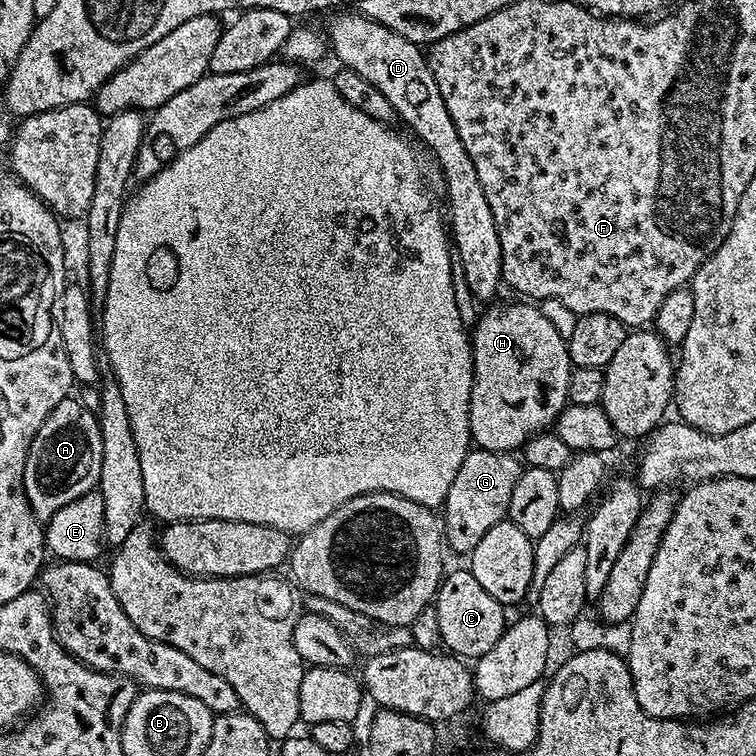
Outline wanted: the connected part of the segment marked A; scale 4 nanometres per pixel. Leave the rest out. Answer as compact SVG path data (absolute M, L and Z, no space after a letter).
M69 398L58 402L58 406L54 406L50 418L46 418L46 422L42 422L42 430L38 430L38 434L26 454L24 489L33 514L42 522L48 521L54 514L58 514L58 510L62 510L62 506L66 506L66 502L74 502L74 498L93 491L99 485L101 470L102 434L98 416L91 413L90 410L86 410L86 407L80 404L79 399Z

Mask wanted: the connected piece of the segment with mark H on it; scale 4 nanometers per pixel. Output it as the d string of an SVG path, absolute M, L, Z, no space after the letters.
M520 302L524 304L500 304L493 303L484 312L484 317L473 327L470 332L472 341L472 393L470 394L470 434L472 435L472 444L476 448L485 448L491 452L510 452L515 453L523 449L524 443L531 440L533 436L551 429L555 425L556 419L560 417L560 412L568 403L568 387L570 386L570 374L574 367L572 359L568 356L568 345L565 337L554 330L550 318L546 318L543 307L537 306L532 302Z

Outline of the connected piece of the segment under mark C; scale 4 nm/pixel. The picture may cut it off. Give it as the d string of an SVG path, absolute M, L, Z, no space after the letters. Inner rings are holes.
M467 567L449 571L436 589L434 607L438 614L438 630L442 630L442 644L449 653L460 658L478 658L502 638L506 627L505 605L482 590L478 578ZM448 647L448 648L447 648Z

